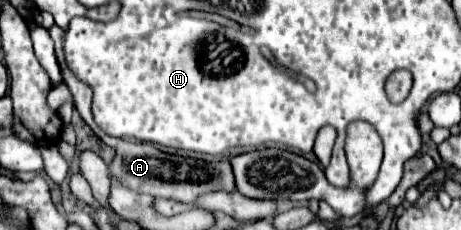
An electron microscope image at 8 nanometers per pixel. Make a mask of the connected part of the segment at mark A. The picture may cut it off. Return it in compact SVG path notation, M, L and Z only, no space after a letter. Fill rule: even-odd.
M112 140L110 146L116 150L116 158L110 164L110 178L118 180L122 186L130 190L138 190L142 194L150 194L154 198L172 198L178 202L196 202L198 196L226 190L234 192L234 174L230 162L206 162L196 158L172 156L160 152L156 146L146 142L126 142L126 140Z

